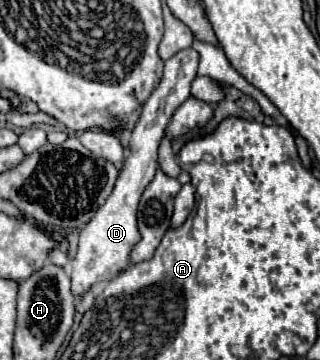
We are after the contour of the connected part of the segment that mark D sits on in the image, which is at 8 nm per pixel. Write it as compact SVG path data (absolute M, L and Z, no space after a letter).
M186 48L176 52L172 58L164 62L164 74L152 96L144 102L140 120L136 122L136 128L132 130L130 142L126 146L126 160L120 170L120 176L116 180L116 186L112 194L108 196L106 204L98 208L94 218L82 228L80 232L80 244L78 244L78 254L72 260L72 292L74 294L84 294L92 284L110 280L110 276L122 272L124 268L130 266L130 252L132 248L140 242L140 232L138 232L138 220L136 220L136 210L138 210L138 200L144 192L144 188L152 182L152 176L158 170L158 146L160 140L166 134L166 128L172 120L174 110L190 98L190 84L196 78L198 70L198 52L194 48Z

